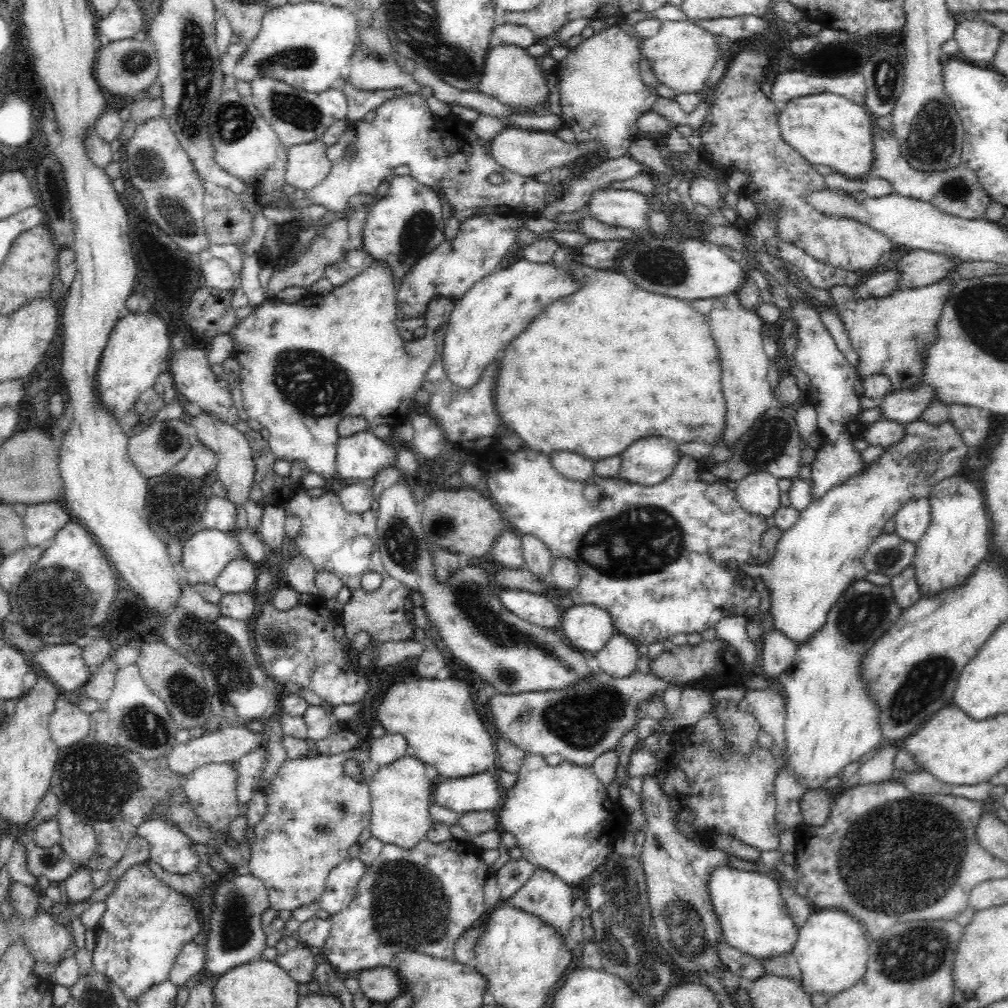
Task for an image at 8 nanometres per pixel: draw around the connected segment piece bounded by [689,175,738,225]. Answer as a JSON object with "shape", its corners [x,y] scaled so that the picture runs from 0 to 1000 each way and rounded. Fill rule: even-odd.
{"shape":[[[708,174],[702,178],[694,175],[685,181],[684,192],[689,202],[697,202],[706,208],[707,211],[713,209],[725,219],[726,223],[729,223],[732,213],[730,213],[729,208],[722,206],[720,199],[716,197],[712,185],[708,180]]]}

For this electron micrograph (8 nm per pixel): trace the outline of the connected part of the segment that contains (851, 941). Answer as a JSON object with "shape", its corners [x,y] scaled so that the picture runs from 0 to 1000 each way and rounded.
{"shape":[[[813,902],[806,906],[796,921],[785,946],[794,957],[796,982],[802,987],[816,984],[821,990],[847,978],[860,961],[862,936],[856,918],[840,905]]]}

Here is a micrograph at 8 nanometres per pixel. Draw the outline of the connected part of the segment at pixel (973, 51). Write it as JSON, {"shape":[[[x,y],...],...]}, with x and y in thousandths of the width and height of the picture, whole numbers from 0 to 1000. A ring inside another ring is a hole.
{"shape":[[[955,20],[949,23],[945,38],[952,47],[953,59],[981,65],[996,33],[988,25],[976,20]]]}

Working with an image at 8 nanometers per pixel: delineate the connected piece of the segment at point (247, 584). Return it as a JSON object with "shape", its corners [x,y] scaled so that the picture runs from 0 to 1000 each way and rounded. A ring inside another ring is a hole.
{"shape":[[[237,553],[230,556],[218,567],[218,570],[213,574],[212,580],[221,589],[247,588],[249,585],[254,584],[255,571],[255,563],[252,563],[245,555]]]}

